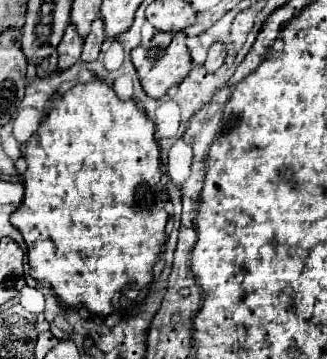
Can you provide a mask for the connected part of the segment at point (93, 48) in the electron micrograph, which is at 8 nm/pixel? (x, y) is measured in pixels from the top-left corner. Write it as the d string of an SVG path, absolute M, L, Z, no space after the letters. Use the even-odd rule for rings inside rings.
M98 17L98 19L92 23L92 31L90 31L90 35L88 35L86 41L84 41L84 49L82 49L80 61L84 61L84 63L96 61L96 59L98 59L98 53L100 53L102 41L104 41L104 29L102 29L102 19Z

